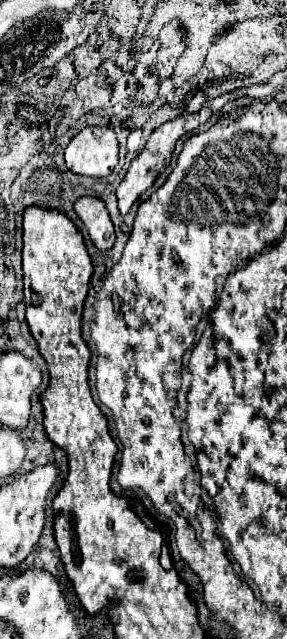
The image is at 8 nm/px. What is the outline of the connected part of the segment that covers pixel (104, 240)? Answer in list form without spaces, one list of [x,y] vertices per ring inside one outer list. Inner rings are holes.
[[[80,197],[74,205],[78,217],[86,225],[90,239],[100,251],[108,251],[114,245],[114,227],[110,221],[110,215],[106,211],[106,205],[98,197]]]

